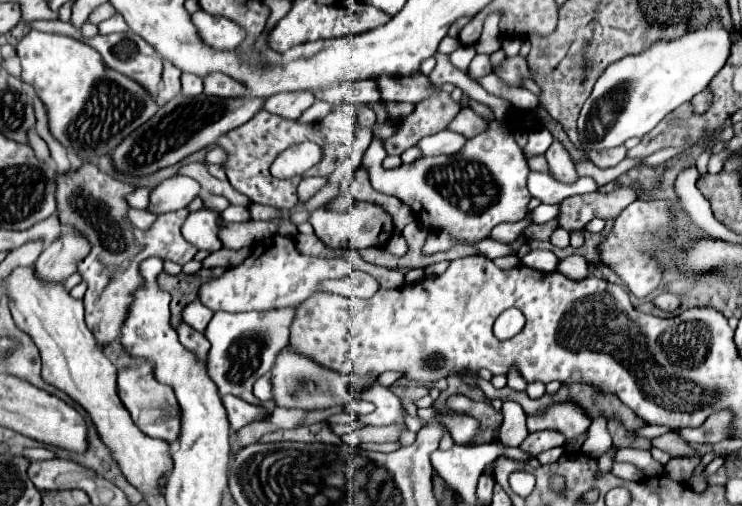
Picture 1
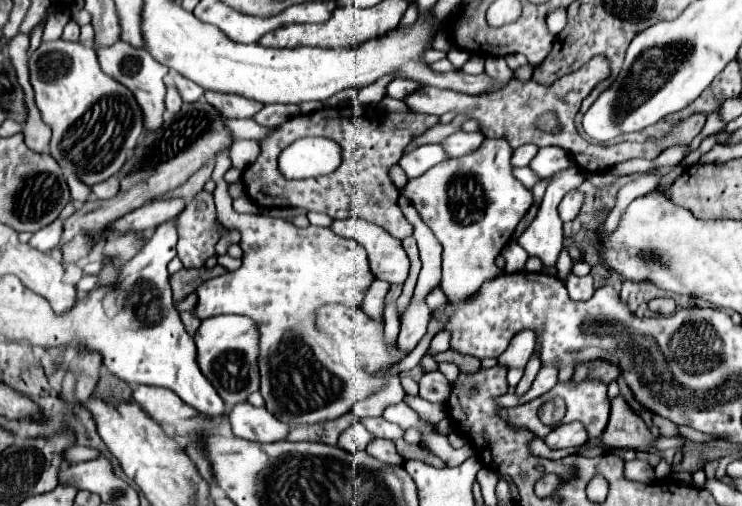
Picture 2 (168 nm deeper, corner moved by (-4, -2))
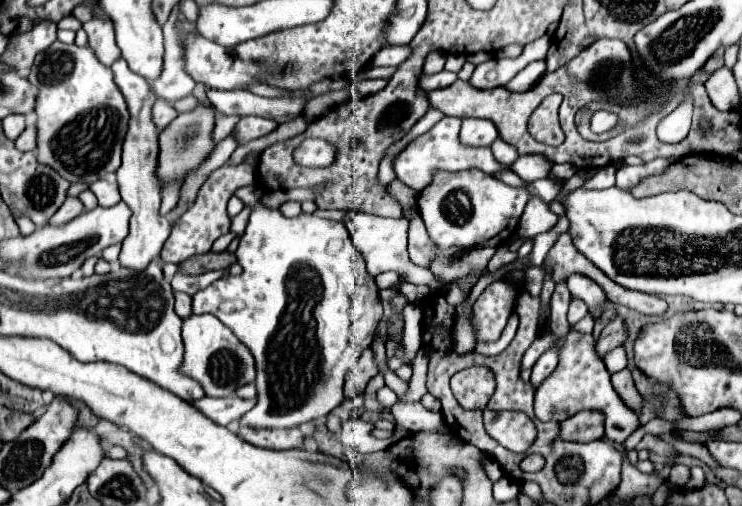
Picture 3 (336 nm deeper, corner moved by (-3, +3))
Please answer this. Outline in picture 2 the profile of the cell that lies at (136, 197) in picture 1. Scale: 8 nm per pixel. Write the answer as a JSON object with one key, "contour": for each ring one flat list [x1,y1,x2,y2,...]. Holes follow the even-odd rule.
{"contour":[[113,175,107,181,103,181,103,183,97,183,97,185,93,185,91,189,93,189,93,193,97,195,97,199,111,199,117,195,120,189,120,179,122,175]]}

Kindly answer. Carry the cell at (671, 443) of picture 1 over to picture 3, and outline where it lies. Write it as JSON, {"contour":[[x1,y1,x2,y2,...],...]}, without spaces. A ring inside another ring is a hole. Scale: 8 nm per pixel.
{"contour":[[628,368,612,374,612,386,632,410,638,410,642,406,642,396,638,394,638,390,634,386,634,380,632,380,632,374]]}

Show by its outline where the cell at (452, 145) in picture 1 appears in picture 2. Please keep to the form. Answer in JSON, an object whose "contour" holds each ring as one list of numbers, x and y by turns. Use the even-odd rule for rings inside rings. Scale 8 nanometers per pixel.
{"contour":[[457,131,441,141,441,147,449,157,463,157,465,153,475,151,483,143,485,135,483,133,467,133,467,131]]}

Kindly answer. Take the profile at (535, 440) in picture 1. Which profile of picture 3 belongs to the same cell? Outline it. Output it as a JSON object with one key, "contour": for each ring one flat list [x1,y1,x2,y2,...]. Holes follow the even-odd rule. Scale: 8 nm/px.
{"contour":[[584,410,560,424,562,440,588,442,604,436,604,414,598,410]]}

